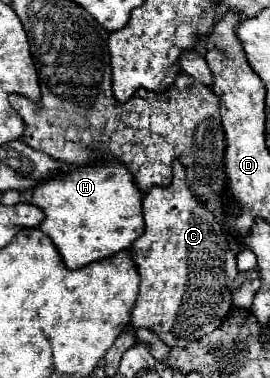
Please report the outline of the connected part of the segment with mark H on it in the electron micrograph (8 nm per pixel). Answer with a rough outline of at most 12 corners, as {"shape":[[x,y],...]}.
{"shape":[[114,157],[34,187],[70,269],[128,249],[142,191]]}

